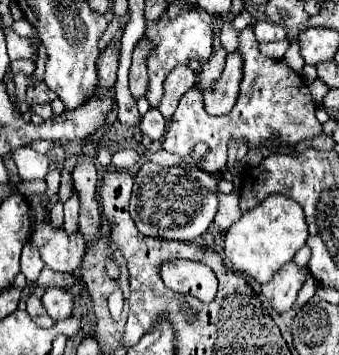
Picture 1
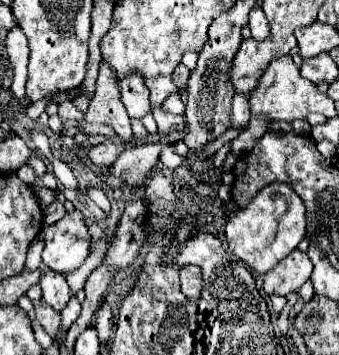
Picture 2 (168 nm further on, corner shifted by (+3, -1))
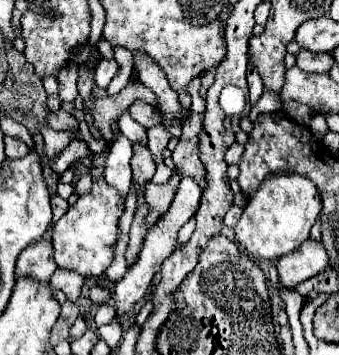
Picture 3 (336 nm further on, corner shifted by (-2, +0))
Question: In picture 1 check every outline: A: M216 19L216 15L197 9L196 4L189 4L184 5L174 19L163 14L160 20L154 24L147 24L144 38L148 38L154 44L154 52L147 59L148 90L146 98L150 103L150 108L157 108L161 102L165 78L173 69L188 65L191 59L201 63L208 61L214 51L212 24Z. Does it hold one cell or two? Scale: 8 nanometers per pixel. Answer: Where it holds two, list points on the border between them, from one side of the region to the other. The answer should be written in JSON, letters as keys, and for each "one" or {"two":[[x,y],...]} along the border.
{"A":"one"}

